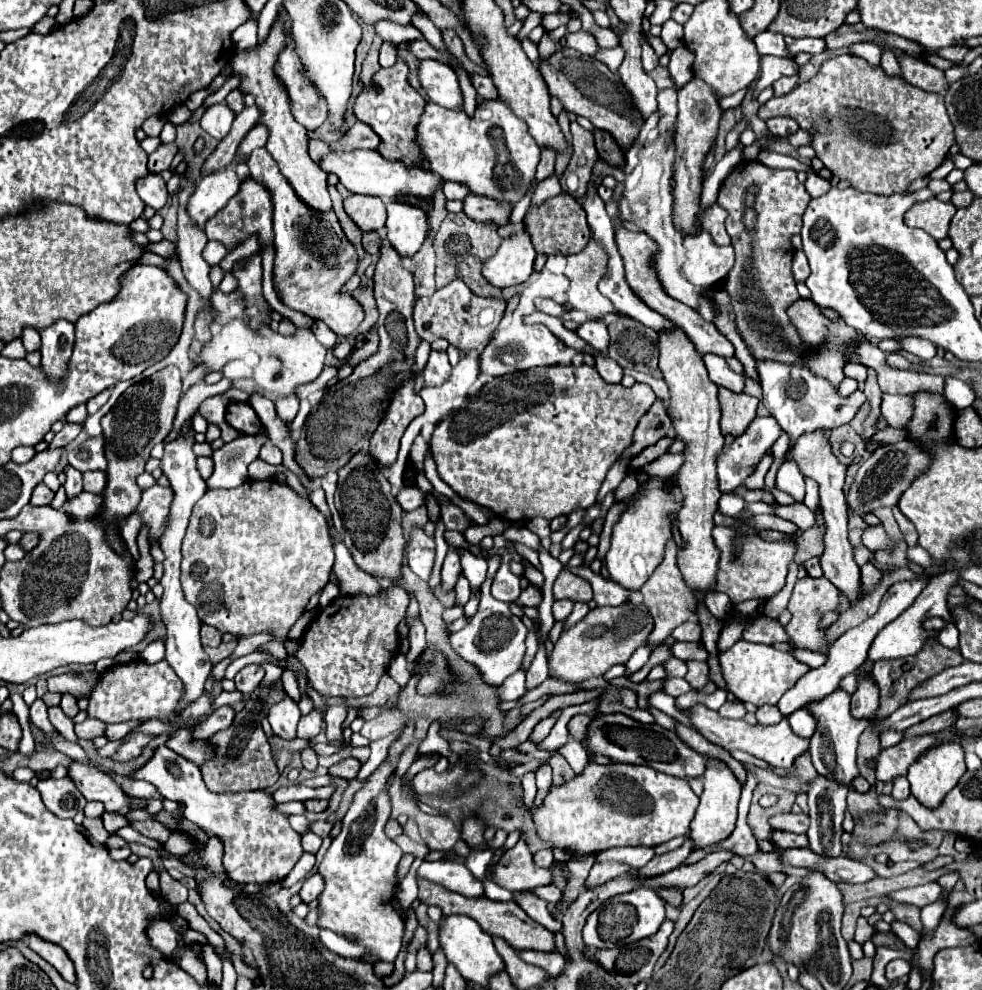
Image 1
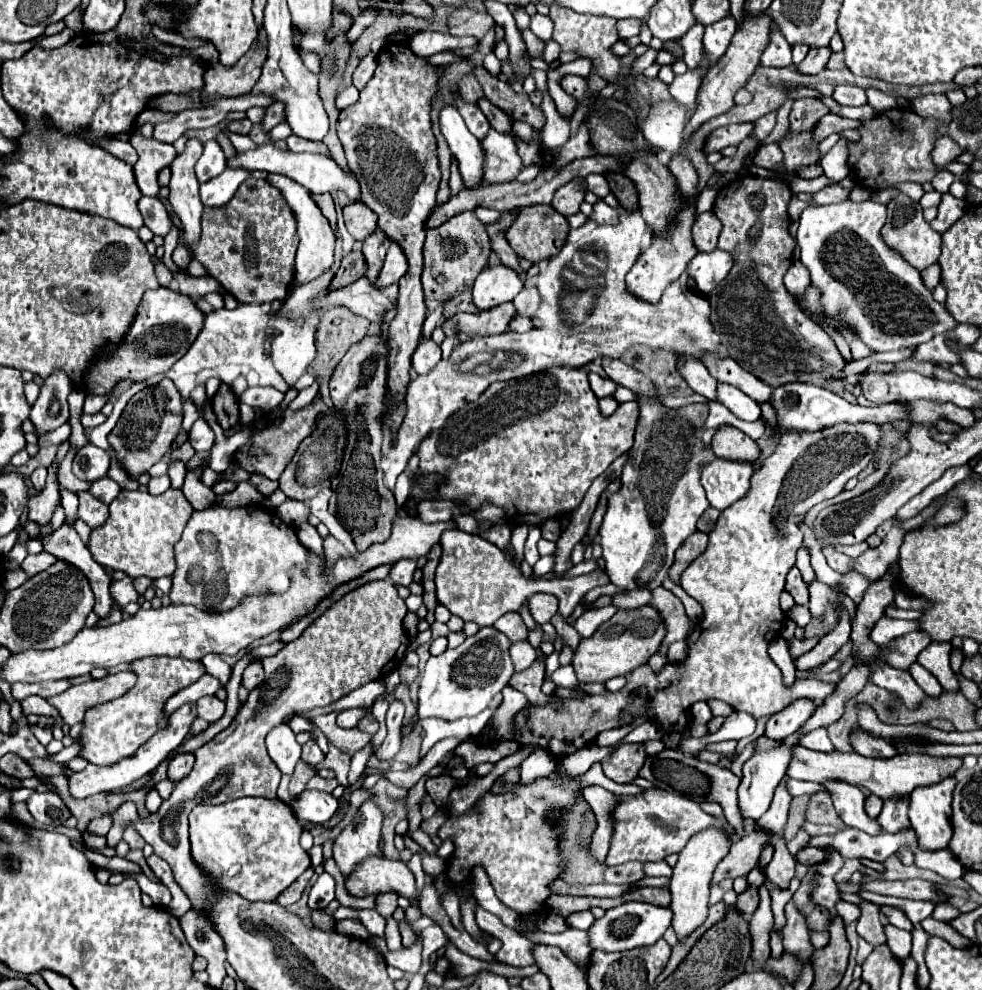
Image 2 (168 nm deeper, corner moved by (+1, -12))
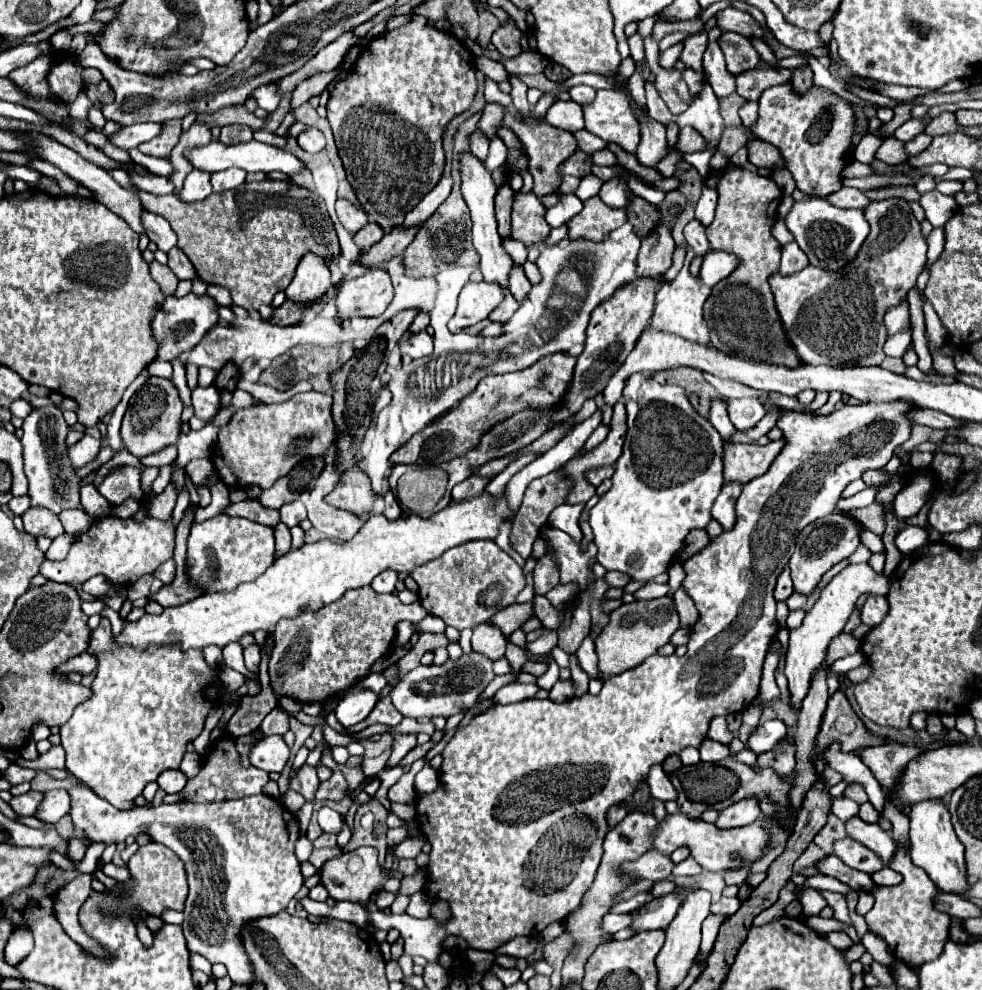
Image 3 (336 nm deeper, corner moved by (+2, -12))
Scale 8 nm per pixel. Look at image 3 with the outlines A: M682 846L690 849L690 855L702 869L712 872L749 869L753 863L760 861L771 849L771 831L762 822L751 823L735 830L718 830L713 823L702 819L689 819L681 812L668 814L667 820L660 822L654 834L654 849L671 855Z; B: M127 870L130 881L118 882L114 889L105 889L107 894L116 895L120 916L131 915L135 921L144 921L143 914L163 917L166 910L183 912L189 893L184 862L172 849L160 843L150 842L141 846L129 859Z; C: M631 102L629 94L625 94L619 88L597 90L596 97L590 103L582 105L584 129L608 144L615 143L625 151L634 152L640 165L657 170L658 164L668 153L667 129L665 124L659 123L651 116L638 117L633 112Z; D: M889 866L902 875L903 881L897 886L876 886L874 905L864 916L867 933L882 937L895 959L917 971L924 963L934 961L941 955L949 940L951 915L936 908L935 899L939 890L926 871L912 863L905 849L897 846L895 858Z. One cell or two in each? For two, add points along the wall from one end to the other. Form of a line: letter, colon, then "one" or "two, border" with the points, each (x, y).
A: one
B: one
C: two, border (638, 117), (640, 138), (634, 152)
D: one

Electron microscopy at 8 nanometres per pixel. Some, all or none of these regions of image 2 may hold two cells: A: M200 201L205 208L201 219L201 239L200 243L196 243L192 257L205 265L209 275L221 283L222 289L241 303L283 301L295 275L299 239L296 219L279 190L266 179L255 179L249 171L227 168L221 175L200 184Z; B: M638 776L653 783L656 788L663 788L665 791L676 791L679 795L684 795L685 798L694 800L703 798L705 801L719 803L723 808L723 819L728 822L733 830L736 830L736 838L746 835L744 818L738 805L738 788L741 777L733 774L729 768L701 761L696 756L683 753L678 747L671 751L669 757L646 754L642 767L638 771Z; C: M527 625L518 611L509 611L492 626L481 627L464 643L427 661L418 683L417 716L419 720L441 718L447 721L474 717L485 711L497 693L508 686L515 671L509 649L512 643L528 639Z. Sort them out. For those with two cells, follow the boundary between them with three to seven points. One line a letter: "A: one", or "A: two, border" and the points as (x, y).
A: two, border (249, 173), (226, 204), (218, 209), (205, 209)
B: one
C: two, border (492, 626), (503, 631), (512, 642)

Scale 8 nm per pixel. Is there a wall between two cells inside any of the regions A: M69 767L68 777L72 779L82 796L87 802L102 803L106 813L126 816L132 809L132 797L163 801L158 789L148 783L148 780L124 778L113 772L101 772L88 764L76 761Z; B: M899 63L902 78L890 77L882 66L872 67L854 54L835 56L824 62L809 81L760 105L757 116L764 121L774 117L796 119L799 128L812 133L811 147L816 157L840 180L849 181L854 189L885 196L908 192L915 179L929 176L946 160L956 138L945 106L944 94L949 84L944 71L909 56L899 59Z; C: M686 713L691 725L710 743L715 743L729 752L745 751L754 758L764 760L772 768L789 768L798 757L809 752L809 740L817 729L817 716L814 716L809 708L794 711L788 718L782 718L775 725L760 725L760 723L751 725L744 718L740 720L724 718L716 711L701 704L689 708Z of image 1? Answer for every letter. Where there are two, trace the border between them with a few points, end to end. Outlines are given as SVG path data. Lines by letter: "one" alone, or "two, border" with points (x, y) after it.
A: two, border (107, 773), (119, 785), (131, 797)
B: two, border (902, 78), (923, 90), (938, 92), (943, 95)
C: two, border (788, 718), (787, 721), (791, 730), (795, 734), (809, 739)

